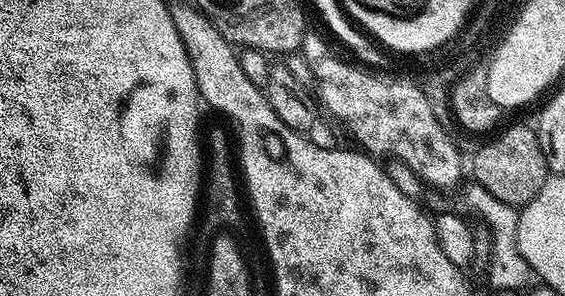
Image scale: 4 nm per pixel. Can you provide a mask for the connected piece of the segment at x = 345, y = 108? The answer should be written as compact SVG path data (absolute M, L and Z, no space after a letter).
M304 34L301 52L308 59L322 110L324 107L336 124L343 123L344 129L360 143L356 144L376 160L404 163L431 189L457 186L463 171L465 175L465 159L459 156L449 131L433 115L422 86L394 83L354 62L346 63L327 48L321 36L311 34Z

